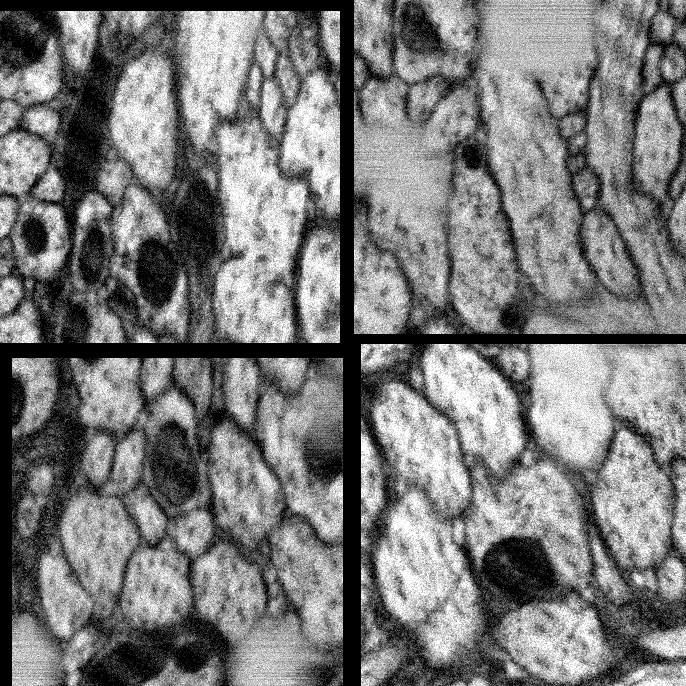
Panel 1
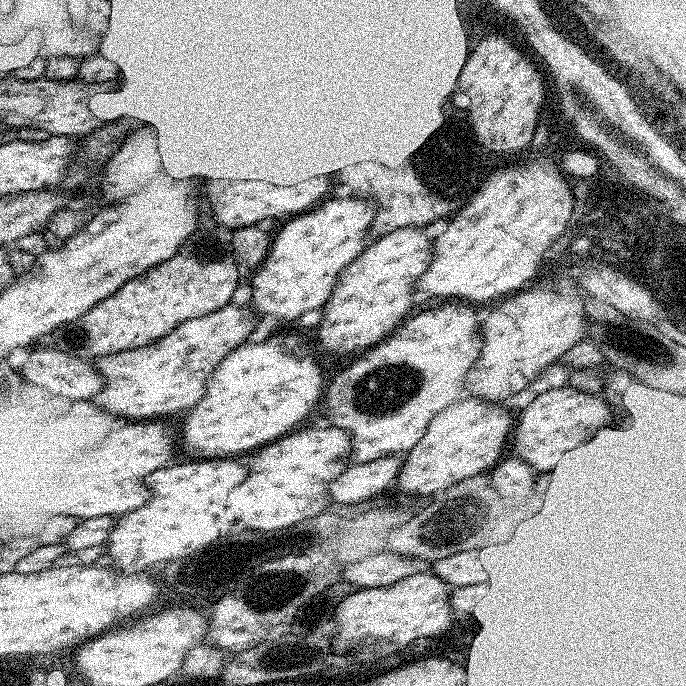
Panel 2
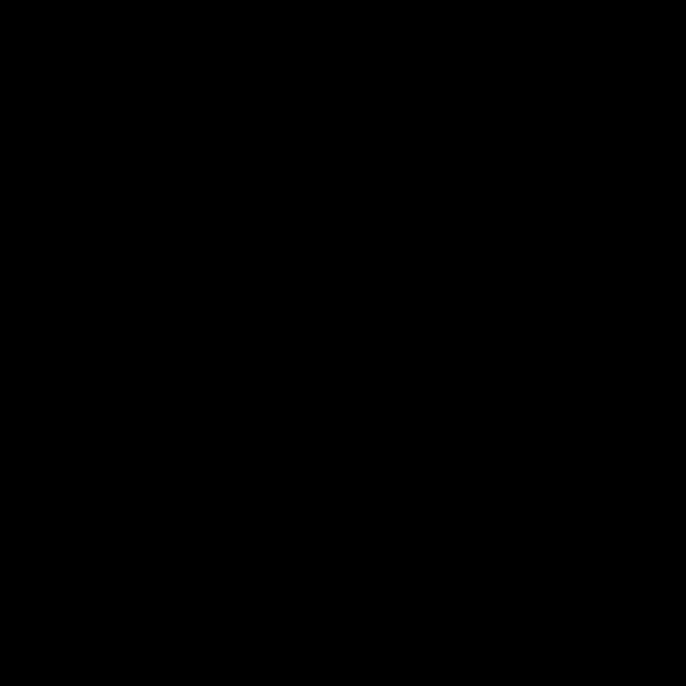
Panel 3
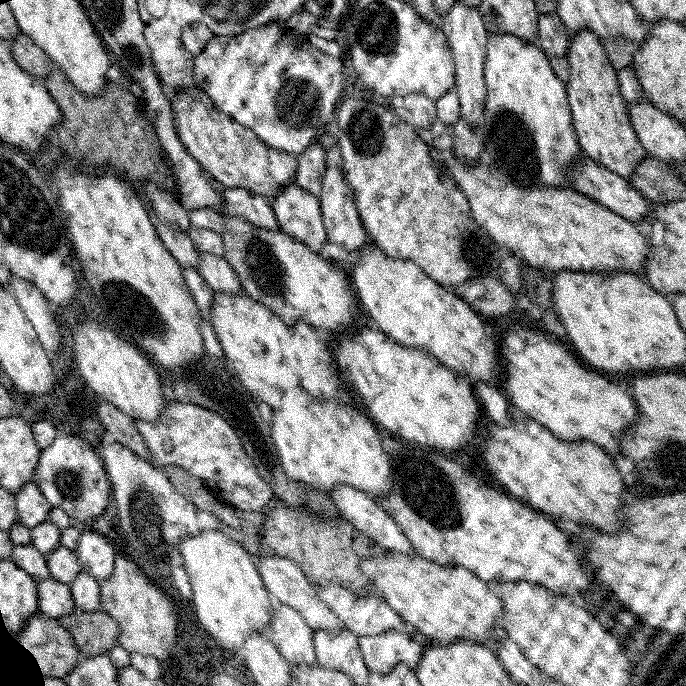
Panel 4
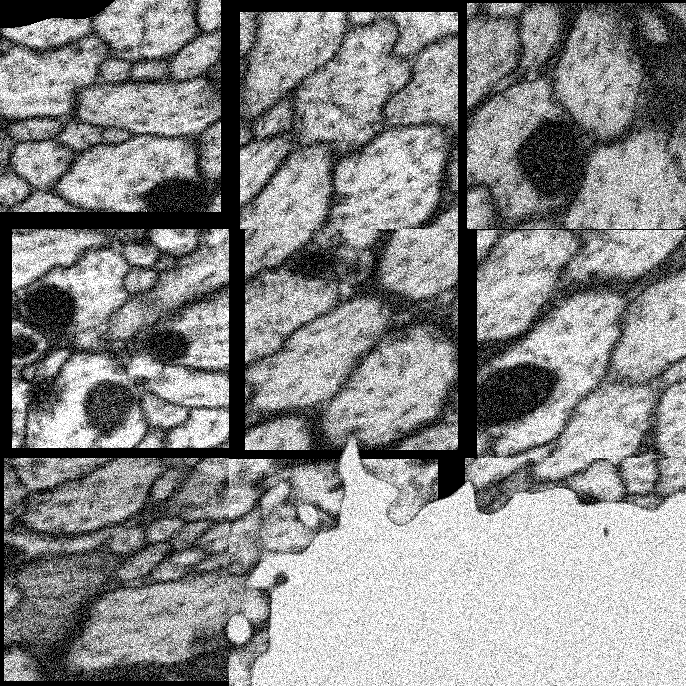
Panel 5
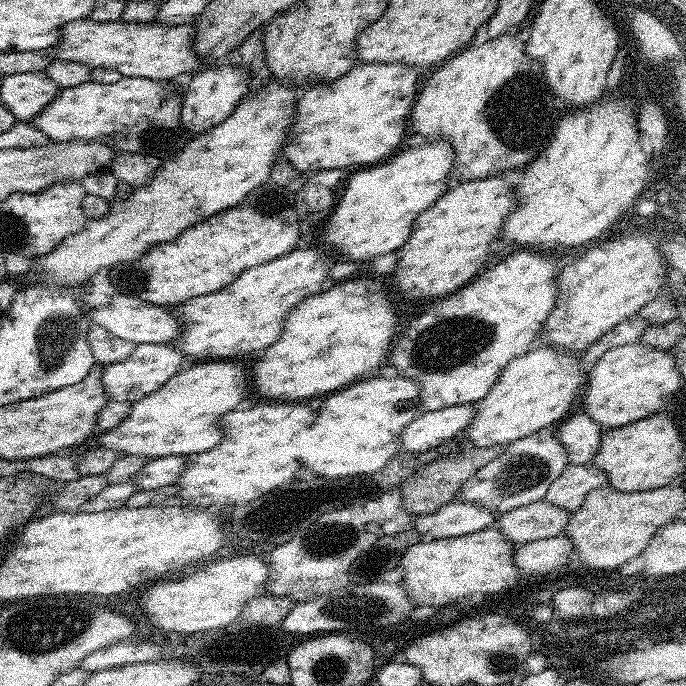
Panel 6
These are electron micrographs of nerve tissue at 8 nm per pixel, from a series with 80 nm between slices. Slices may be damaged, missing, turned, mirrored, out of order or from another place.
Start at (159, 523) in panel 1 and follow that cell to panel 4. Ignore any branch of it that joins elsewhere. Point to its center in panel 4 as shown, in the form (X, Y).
(339, 650)

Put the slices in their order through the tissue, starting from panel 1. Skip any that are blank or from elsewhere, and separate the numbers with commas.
1, 2, 6, 5, 4

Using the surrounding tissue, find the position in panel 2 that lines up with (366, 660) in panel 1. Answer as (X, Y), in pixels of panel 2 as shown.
(580, 280)

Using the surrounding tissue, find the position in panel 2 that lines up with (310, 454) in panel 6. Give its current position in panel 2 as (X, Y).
(254, 504)

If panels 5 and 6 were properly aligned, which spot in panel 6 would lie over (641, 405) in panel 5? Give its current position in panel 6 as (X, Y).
(586, 363)

